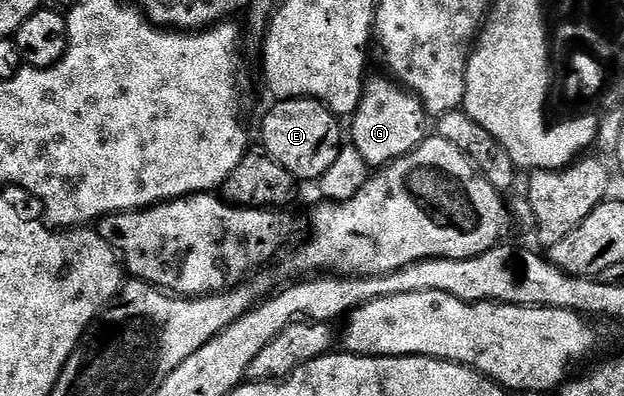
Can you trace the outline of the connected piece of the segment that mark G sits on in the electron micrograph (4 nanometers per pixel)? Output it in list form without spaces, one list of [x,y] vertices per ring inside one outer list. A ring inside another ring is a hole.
[[[370,75],[366,79],[361,101],[351,117],[353,125],[347,128],[348,139],[349,136],[353,139],[350,140],[351,146],[359,150],[359,155],[363,157],[363,162],[367,162],[370,170],[385,168],[391,162],[403,158],[403,154],[411,154],[415,146],[425,141],[425,123],[431,120],[416,92],[382,76]]]

